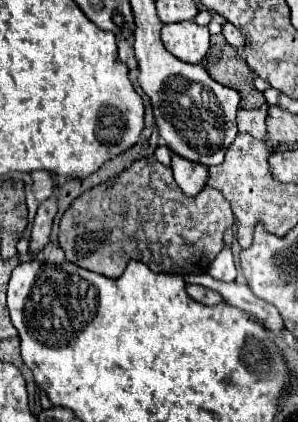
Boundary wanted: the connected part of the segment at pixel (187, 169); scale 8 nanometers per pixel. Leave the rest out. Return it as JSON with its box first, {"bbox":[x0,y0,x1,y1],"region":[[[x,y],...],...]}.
{"bbox":[171,153,209,197],"region":[[[175,153],[171,157],[173,157],[171,169],[173,169],[175,181],[181,187],[181,191],[187,197],[199,195],[205,189],[205,185],[207,185],[209,169],[205,169],[203,165],[193,165],[191,161],[185,161],[183,157],[177,157]]]}

